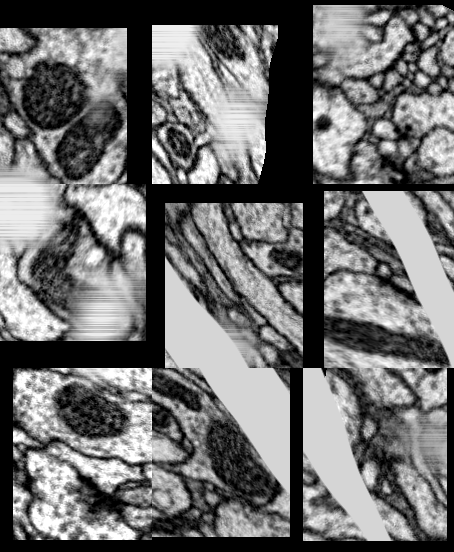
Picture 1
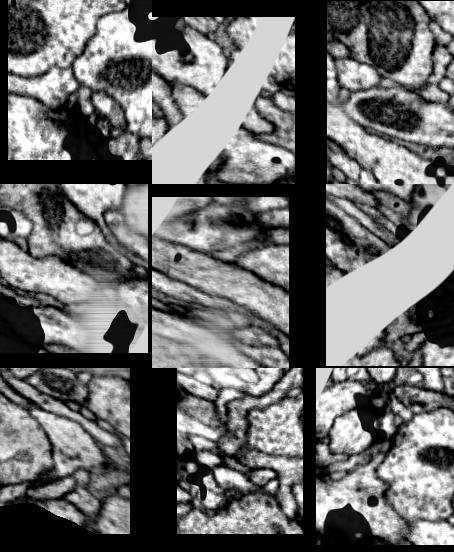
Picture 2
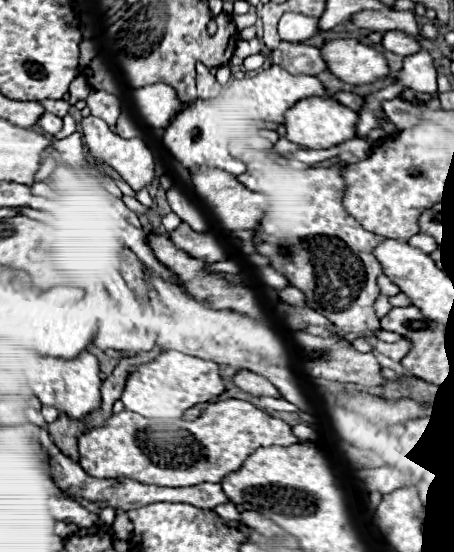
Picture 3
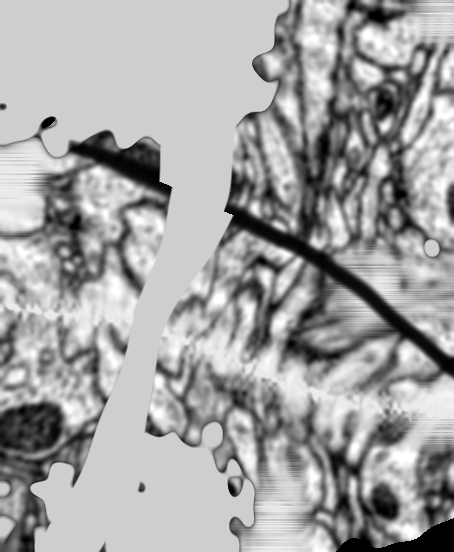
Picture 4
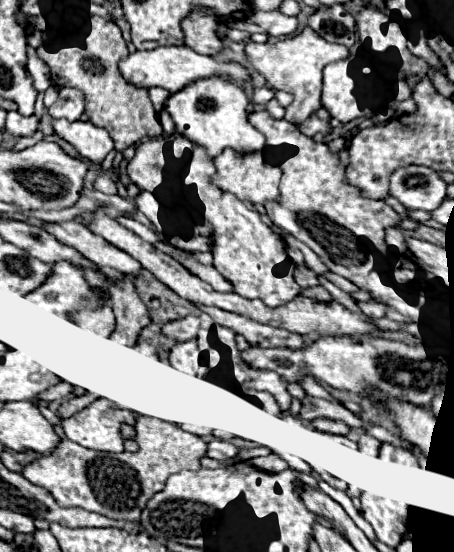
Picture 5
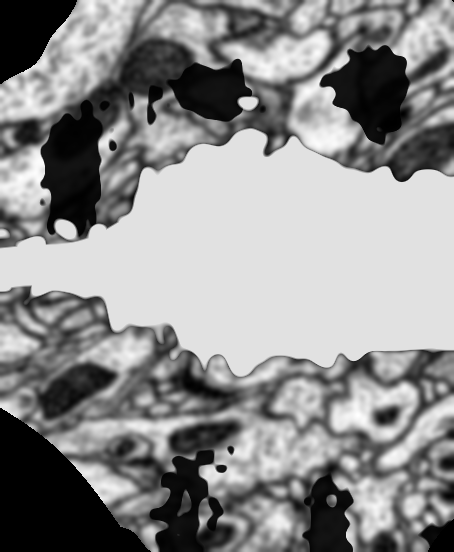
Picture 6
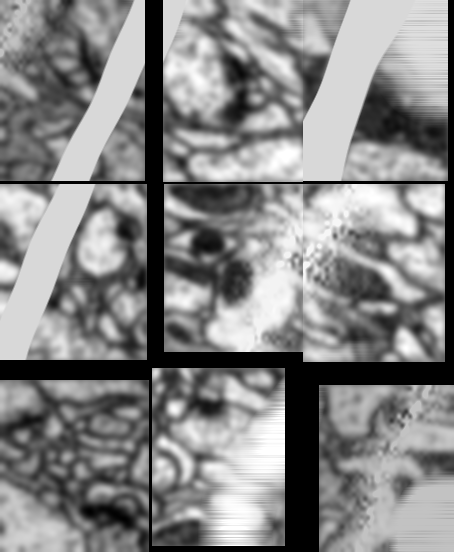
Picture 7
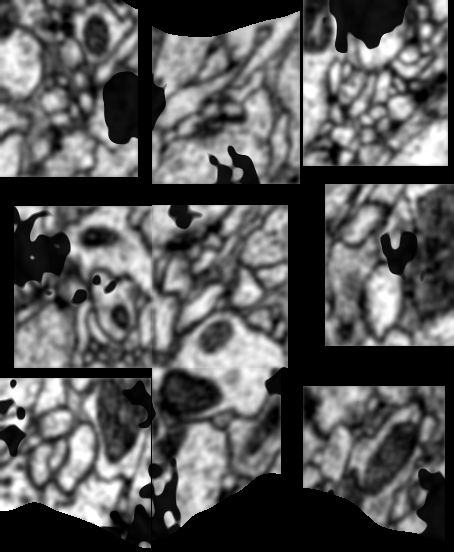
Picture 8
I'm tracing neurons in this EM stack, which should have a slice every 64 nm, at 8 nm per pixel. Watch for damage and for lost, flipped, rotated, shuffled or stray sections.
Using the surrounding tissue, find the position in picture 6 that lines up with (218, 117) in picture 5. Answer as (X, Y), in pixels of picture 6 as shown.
(378, 416)

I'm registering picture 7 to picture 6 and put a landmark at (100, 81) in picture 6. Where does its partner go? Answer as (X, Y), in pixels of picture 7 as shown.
(409, 150)

